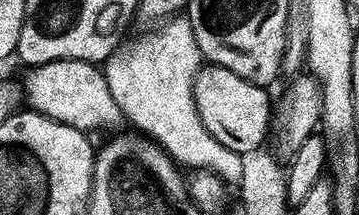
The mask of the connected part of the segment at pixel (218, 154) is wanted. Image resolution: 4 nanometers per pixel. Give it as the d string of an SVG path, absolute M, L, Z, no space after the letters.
M174 16L163 21L158 27L159 30L154 30L151 34L140 35L131 44L130 50L115 49L106 59L104 73L108 88L112 92L112 100L116 100L116 104L127 119L131 118L144 133L151 134L180 165L209 170L210 173L217 174L226 184L231 182L238 184L241 180L242 155L236 150L224 148L224 144L220 144L220 140L216 140L216 136L212 136L208 128L204 128L196 112L194 80L198 77L204 59L196 44L190 19L185 16Z

